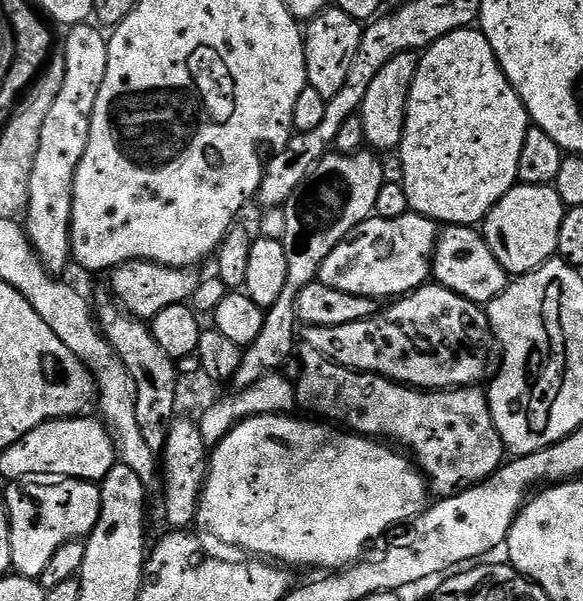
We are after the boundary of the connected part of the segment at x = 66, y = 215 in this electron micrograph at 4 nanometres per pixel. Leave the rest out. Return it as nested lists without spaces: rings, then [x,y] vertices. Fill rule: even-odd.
[[[82,24],[72,27],[66,33],[69,35],[66,36],[65,47],[63,47],[65,56],[63,88],[59,88],[59,96],[55,96],[55,104],[51,104],[51,112],[47,112],[47,120],[43,120],[43,132],[39,136],[39,152],[35,152],[35,168],[31,168],[31,188],[27,211],[29,222],[24,223],[24,228],[34,250],[41,257],[42,264],[50,272],[58,272],[57,270],[63,269],[65,265],[70,265],[73,253],[69,233],[71,232],[75,172],[79,168],[79,160],[83,160],[83,152],[87,152],[87,140],[91,136],[91,116],[95,112],[95,100],[99,100],[99,88],[103,88],[103,76],[107,76],[109,39],[100,32],[102,33],[96,25]]]

